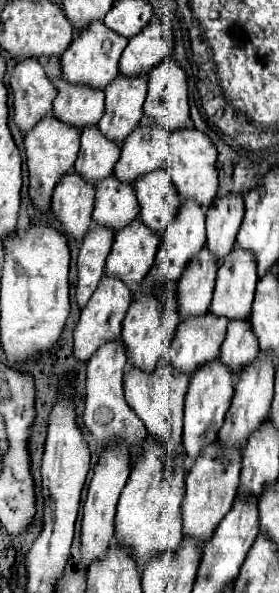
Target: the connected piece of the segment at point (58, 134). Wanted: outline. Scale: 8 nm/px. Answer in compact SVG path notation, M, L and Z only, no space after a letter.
M46 115L30 131L24 133L24 149L26 149L28 171L30 171L30 197L34 205L42 209L42 213L48 213L54 185L68 169L74 167L80 149L80 131L78 127L56 119L54 115Z

